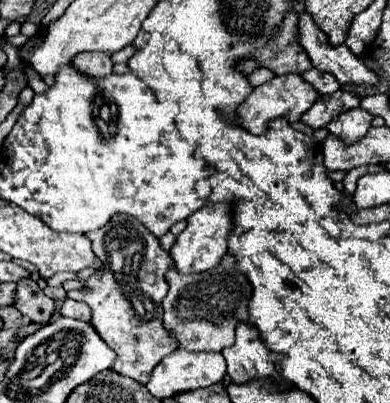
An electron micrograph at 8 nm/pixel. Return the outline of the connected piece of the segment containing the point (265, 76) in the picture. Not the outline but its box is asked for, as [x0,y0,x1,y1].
[248,68,275,87]

